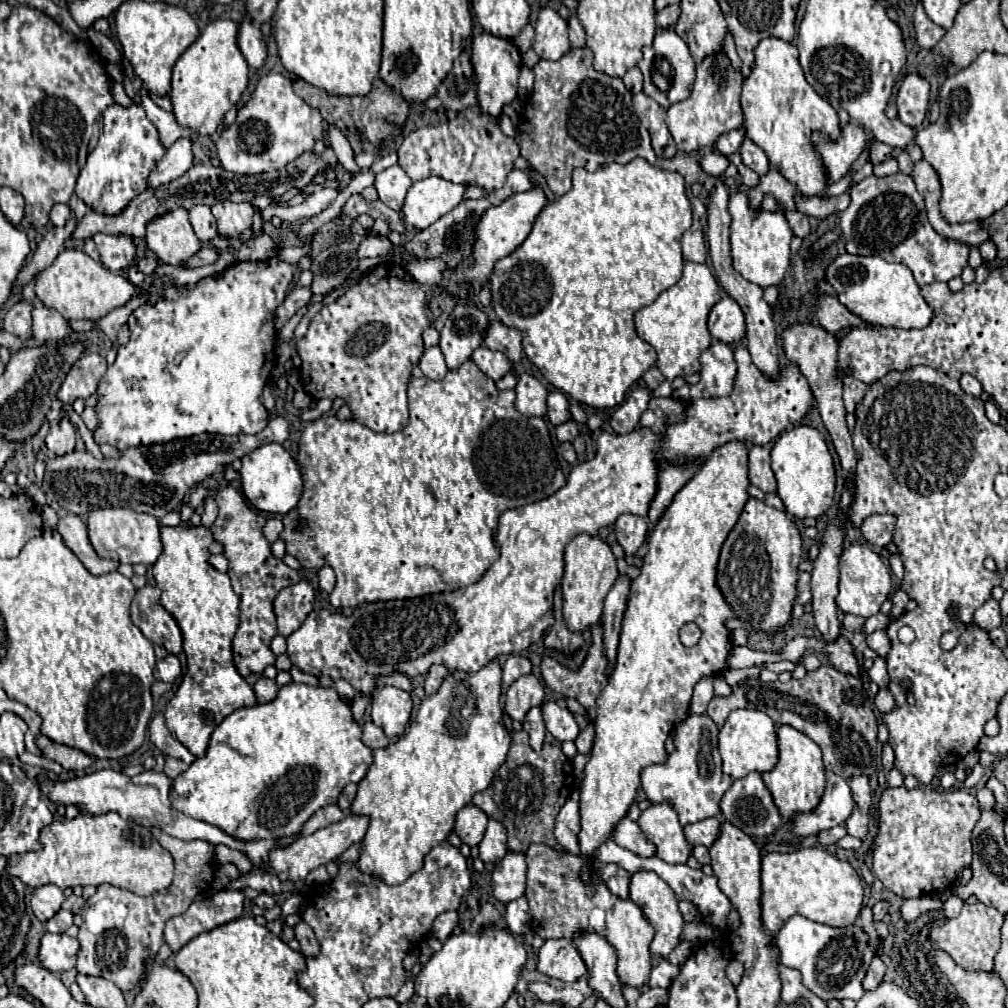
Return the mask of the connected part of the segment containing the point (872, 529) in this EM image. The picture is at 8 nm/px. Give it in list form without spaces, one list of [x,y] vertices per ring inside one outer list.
[[[872,515],[862,523],[862,535],[868,543],[876,547],[886,547],[892,543],[894,537],[894,523],[896,519],[892,515]]]

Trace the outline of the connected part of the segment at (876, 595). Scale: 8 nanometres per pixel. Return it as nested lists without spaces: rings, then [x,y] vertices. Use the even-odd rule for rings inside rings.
[[[850,545],[848,549],[844,549],[842,557],[840,557],[840,583],[838,583],[838,595],[836,595],[836,605],[844,611],[844,613],[852,613],[852,615],[860,615],[860,617],[872,617],[880,611],[882,603],[888,599],[890,589],[892,589],[892,575],[890,569],[882,563],[880,555],[874,553],[870,547],[866,545]]]

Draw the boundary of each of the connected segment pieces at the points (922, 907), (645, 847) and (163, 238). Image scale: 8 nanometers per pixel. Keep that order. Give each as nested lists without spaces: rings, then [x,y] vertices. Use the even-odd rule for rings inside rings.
[[[918,897],[918,899],[906,899],[902,903],[902,919],[906,923],[914,923],[922,913],[926,911],[942,911],[942,901],[938,897]]]
[[[624,817],[620,821],[620,825],[614,829],[612,841],[618,843],[620,847],[624,847],[624,849],[636,853],[638,857],[654,857],[656,855],[654,843],[650,843],[646,839],[646,835],[642,833],[642,829],[638,827],[638,823],[630,821],[628,817]]]
[[[186,209],[154,219],[146,229],[146,243],[162,263],[174,267],[186,267],[188,259],[200,251],[200,239],[190,227]]]

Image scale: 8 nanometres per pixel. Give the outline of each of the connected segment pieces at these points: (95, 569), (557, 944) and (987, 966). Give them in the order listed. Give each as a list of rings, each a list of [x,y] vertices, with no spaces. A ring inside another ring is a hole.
[[[68,513],[66,517],[62,517],[58,523],[58,533],[62,535],[64,543],[74,551],[74,555],[84,563],[84,567],[92,575],[104,575],[104,573],[118,569],[118,565],[120,565],[118,561],[100,559],[96,555],[96,551],[90,545],[90,539],[88,539],[88,529],[80,515]]]
[[[570,939],[546,941],[538,951],[538,971],[562,981],[578,981],[588,975],[588,967]]]
[[[964,903],[962,913],[956,919],[946,921],[942,927],[932,927],[932,945],[934,949],[942,949],[954,957],[958,965],[964,969],[982,969],[992,971],[994,969],[994,955],[1000,947],[1000,927],[1002,927],[1002,913],[994,911],[992,907],[986,907],[984,903]]]

